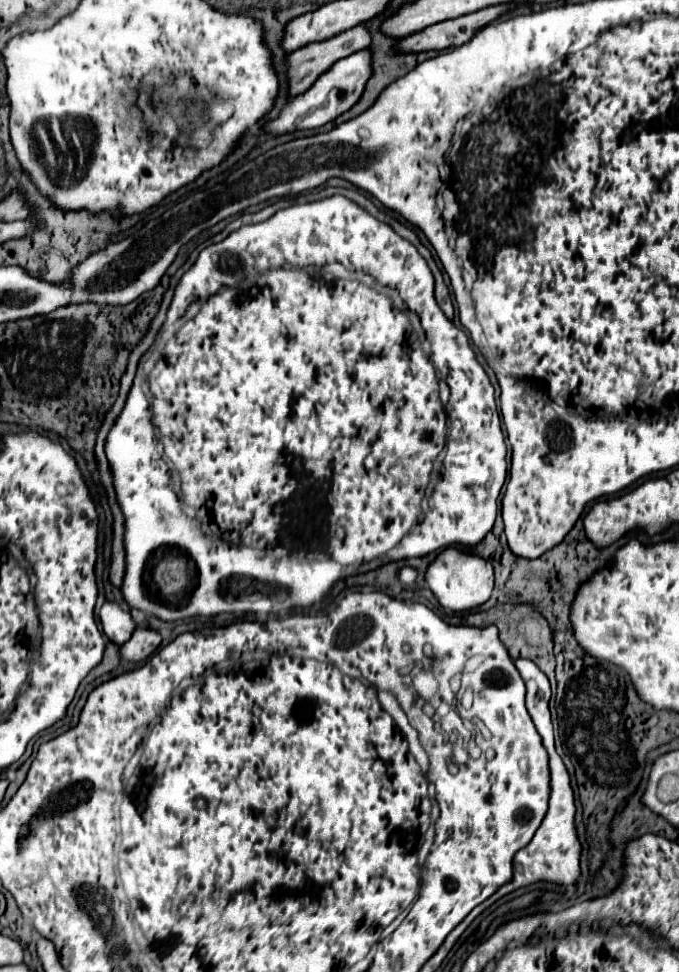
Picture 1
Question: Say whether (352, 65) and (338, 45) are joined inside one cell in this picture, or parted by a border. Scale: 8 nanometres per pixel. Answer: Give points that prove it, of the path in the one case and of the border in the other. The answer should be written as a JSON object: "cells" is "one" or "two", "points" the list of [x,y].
{"cells":"two","points":[[293,97],[297,97],[300,93],[308,92],[309,88],[335,62],[369,47]]}

